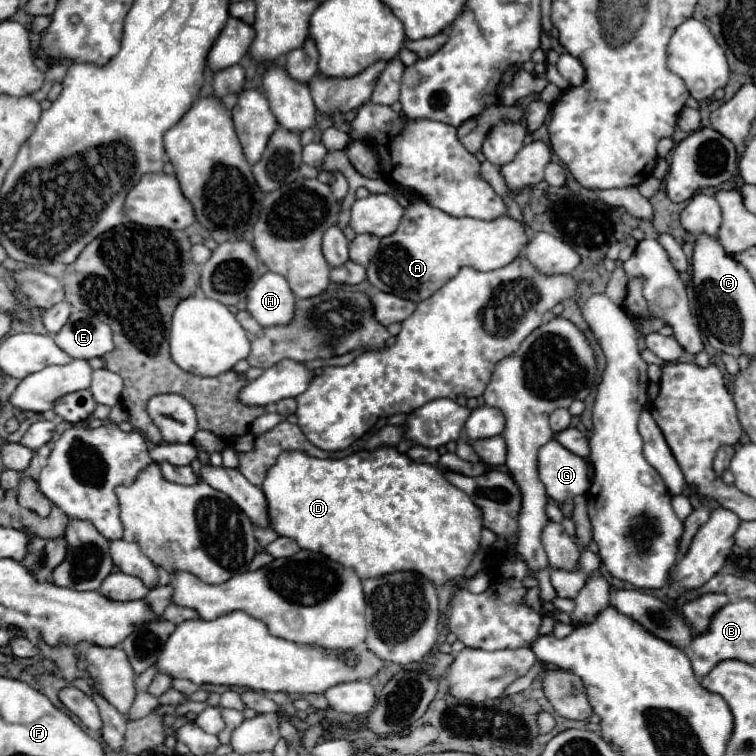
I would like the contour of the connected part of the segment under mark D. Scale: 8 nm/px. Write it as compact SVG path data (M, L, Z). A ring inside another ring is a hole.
M395 446L361 450L337 460L321 460L297 450L283 452L267 470L261 490L267 498L269 526L279 536L293 538L303 550L321 552L347 568L355 568L359 578L415 570L435 586L443 586L465 574L483 530L481 510L465 492L449 484L437 466L415 462L397 452Z

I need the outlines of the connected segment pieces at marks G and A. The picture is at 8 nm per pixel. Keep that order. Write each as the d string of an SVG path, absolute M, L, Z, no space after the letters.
M555 438L539 450L539 478L547 488L547 496L557 502L573 500L589 490L585 460L569 452Z
M421 200L407 206L397 232L381 238L379 252L367 266L367 280L377 290L421 302L449 282L459 268L471 266L483 272L503 268L521 254L525 244L523 224L509 216L501 216L493 222L455 218Z

